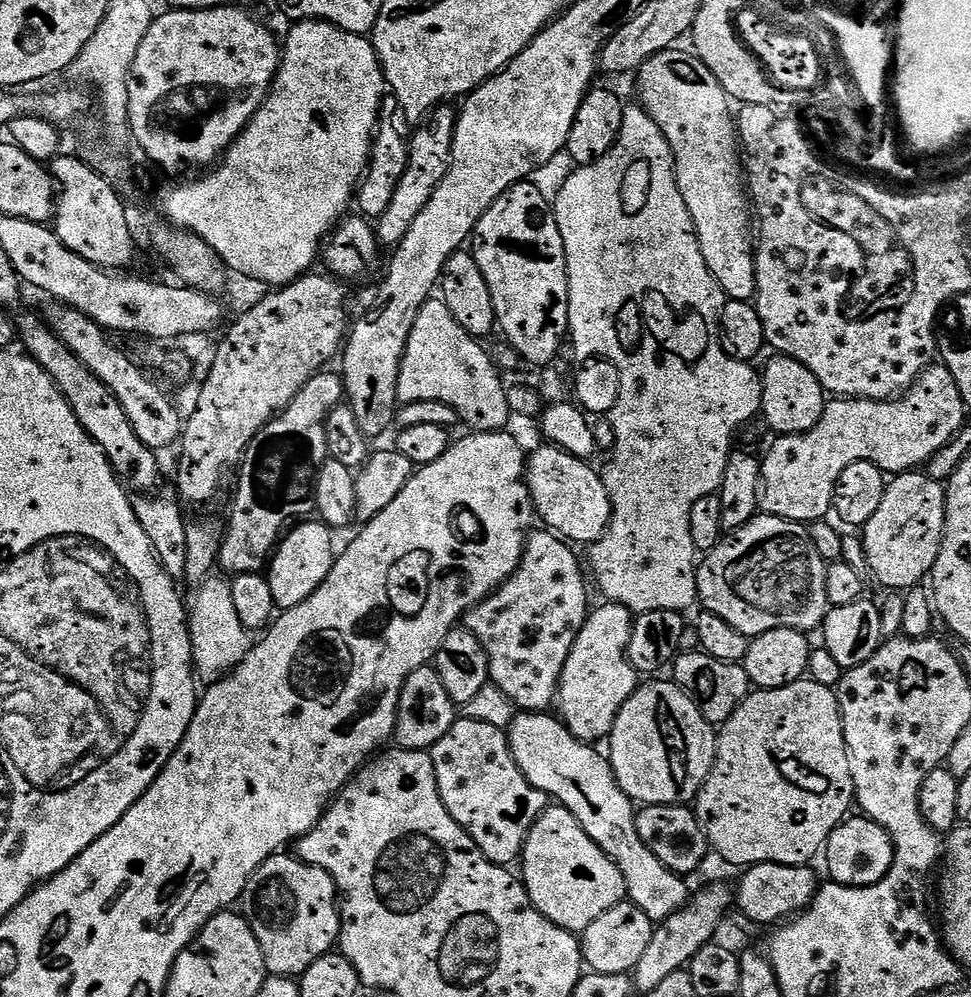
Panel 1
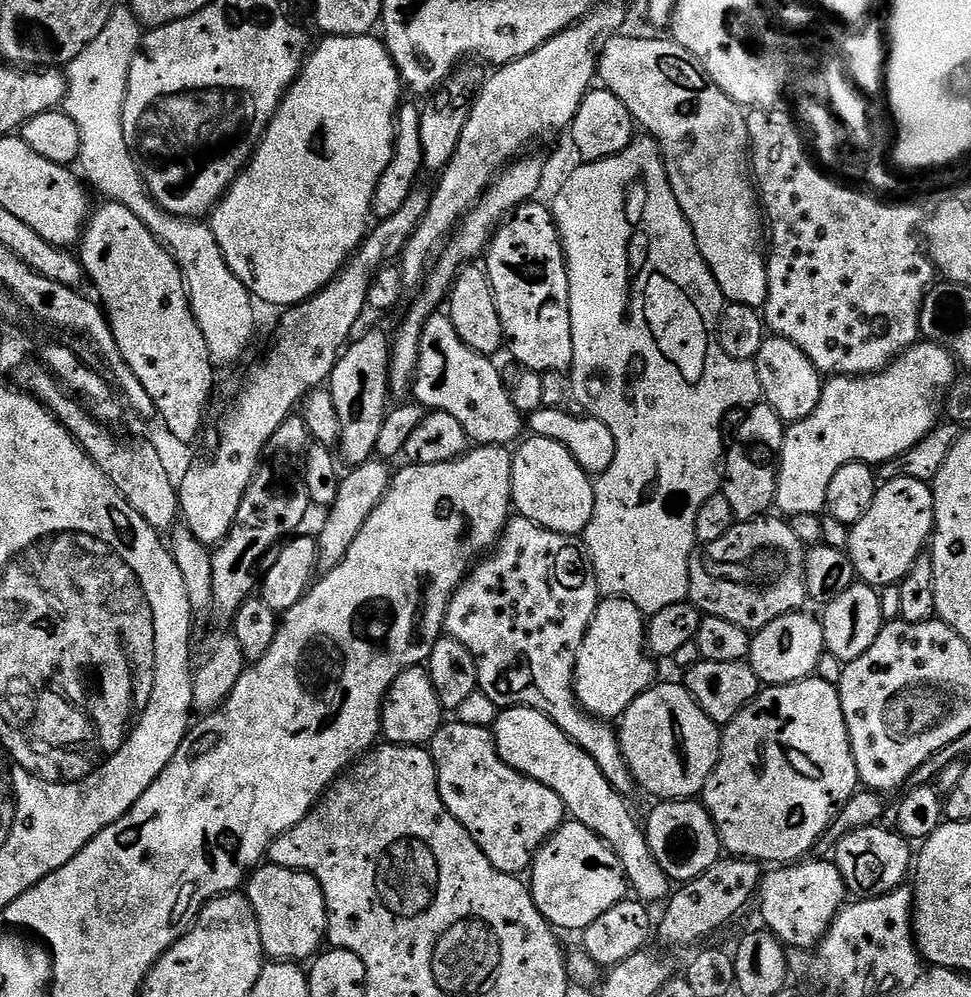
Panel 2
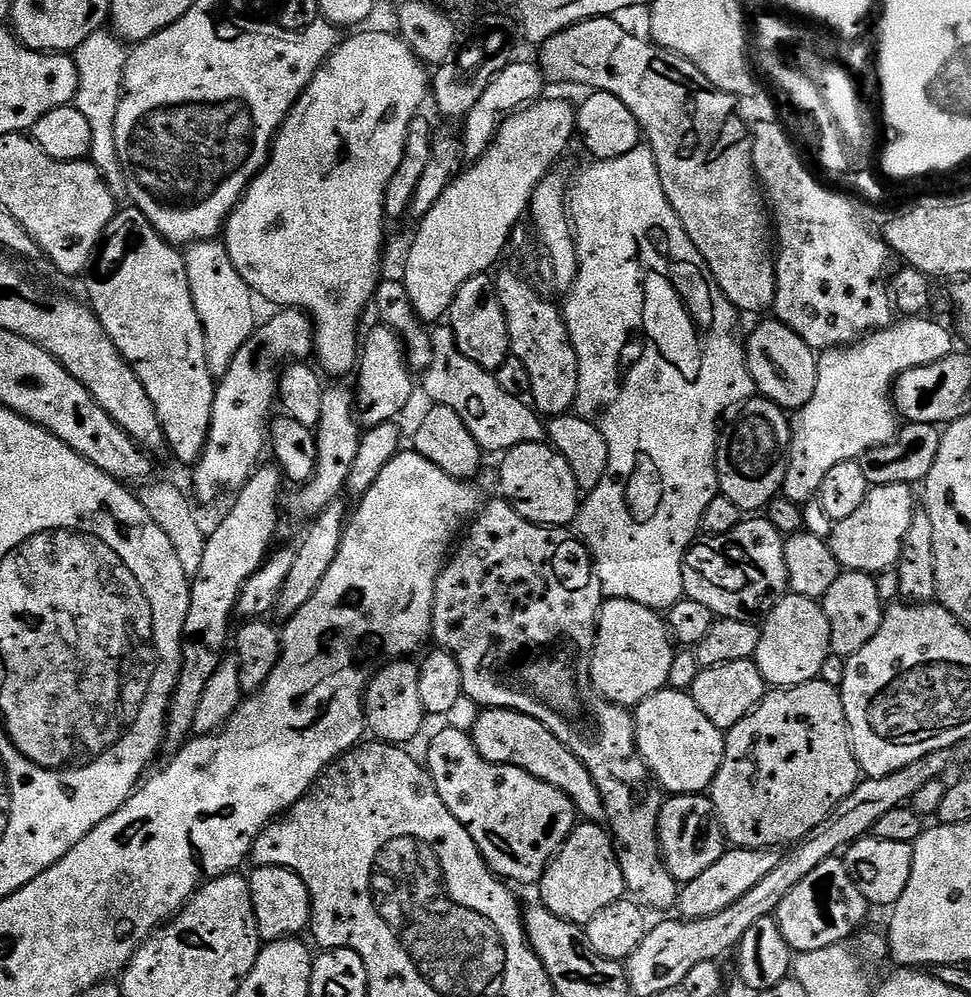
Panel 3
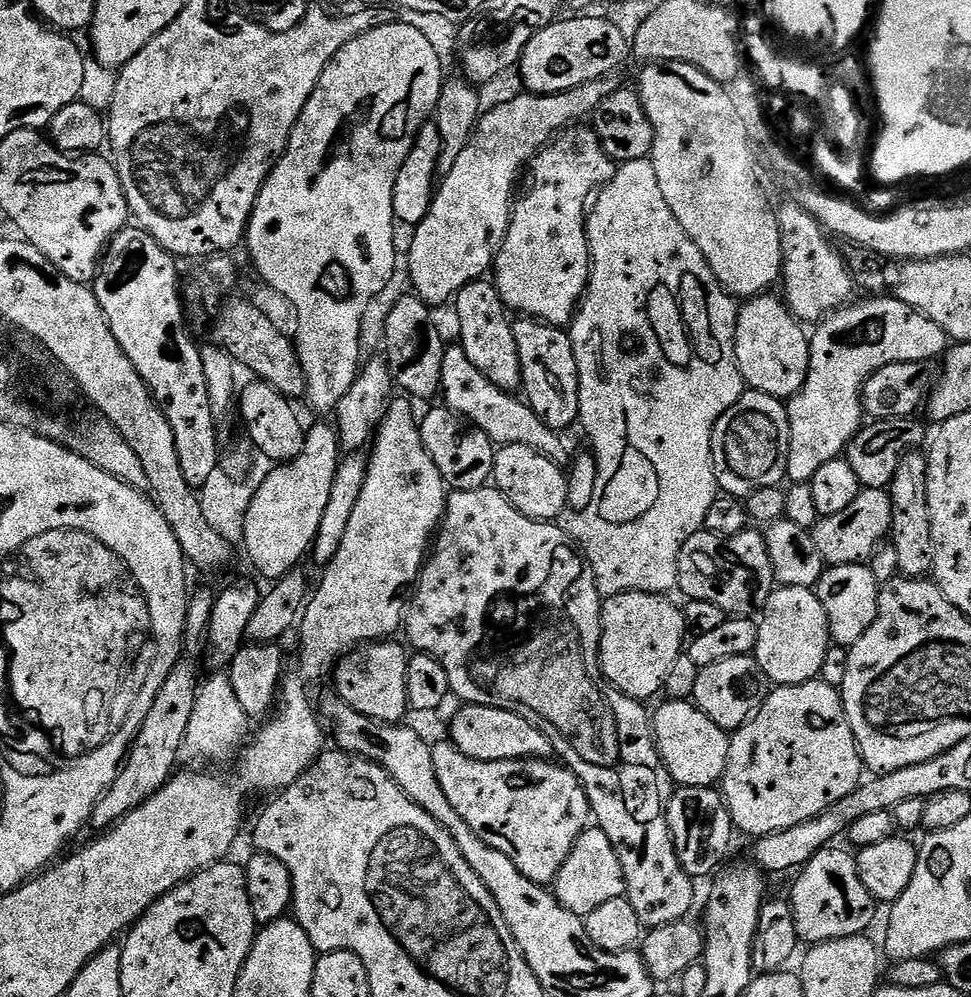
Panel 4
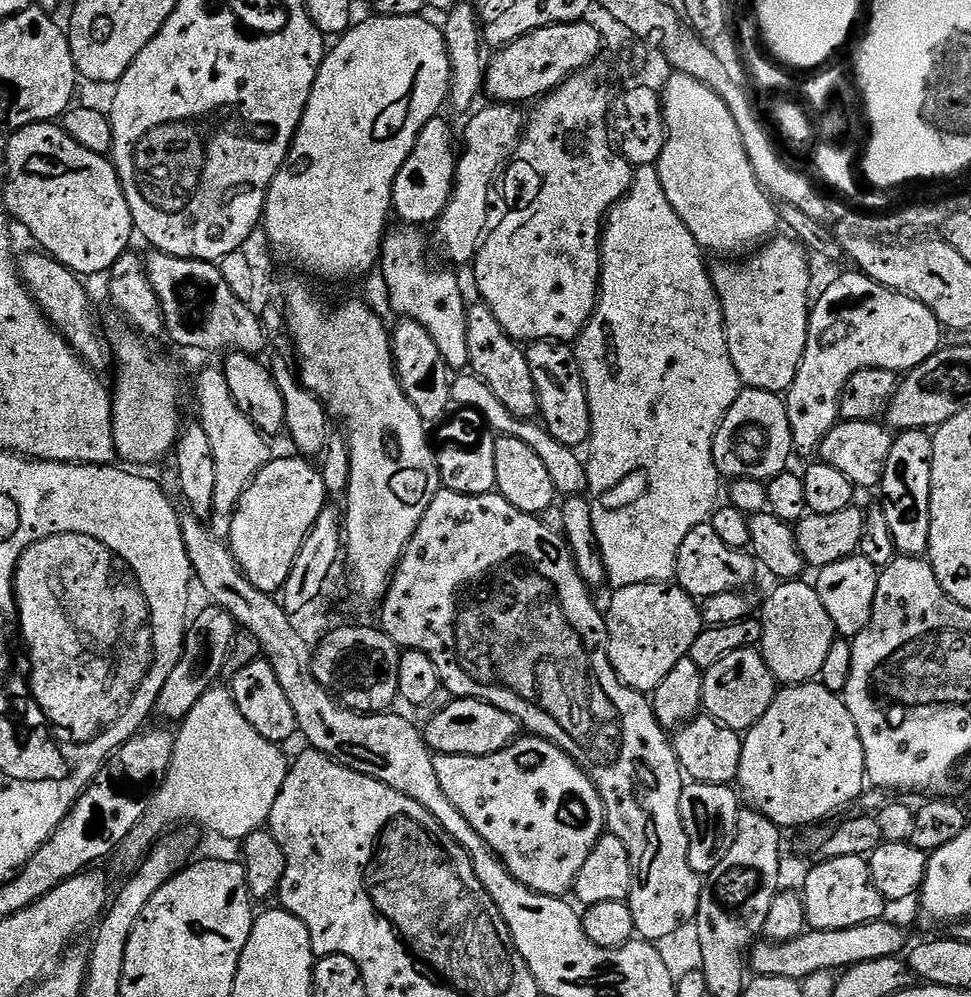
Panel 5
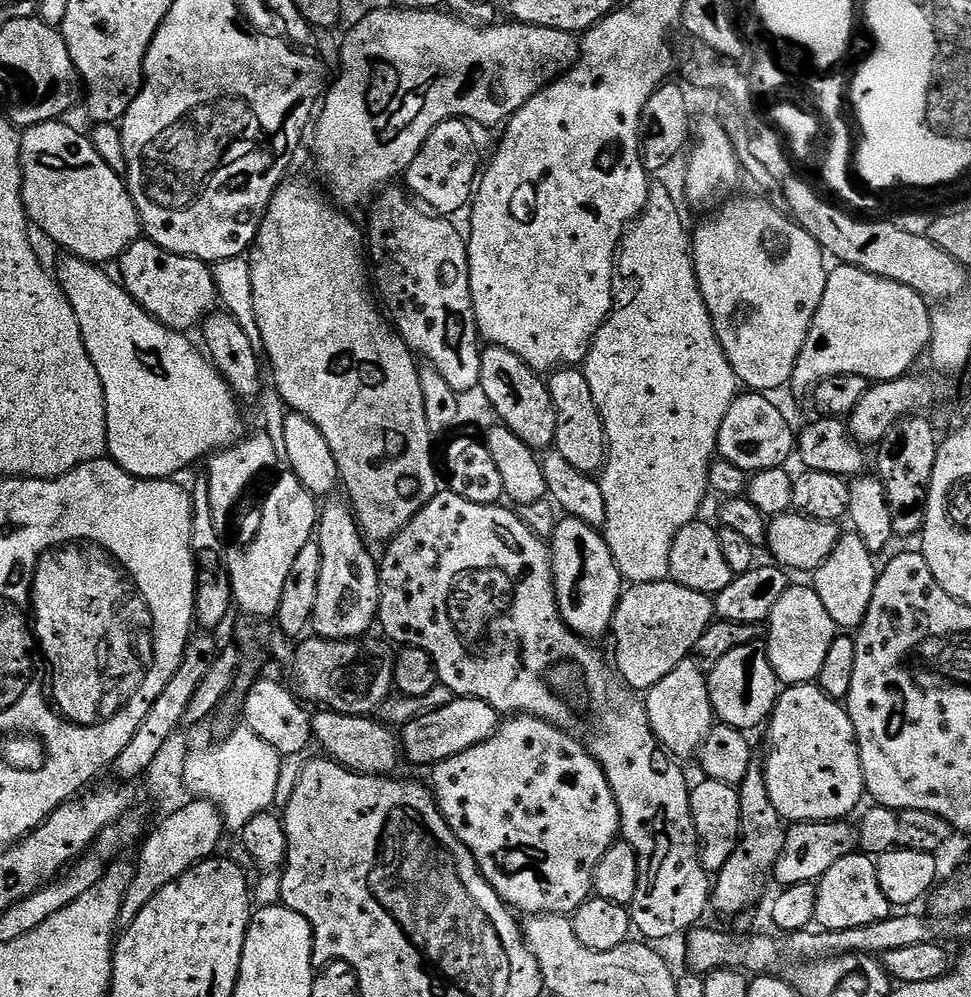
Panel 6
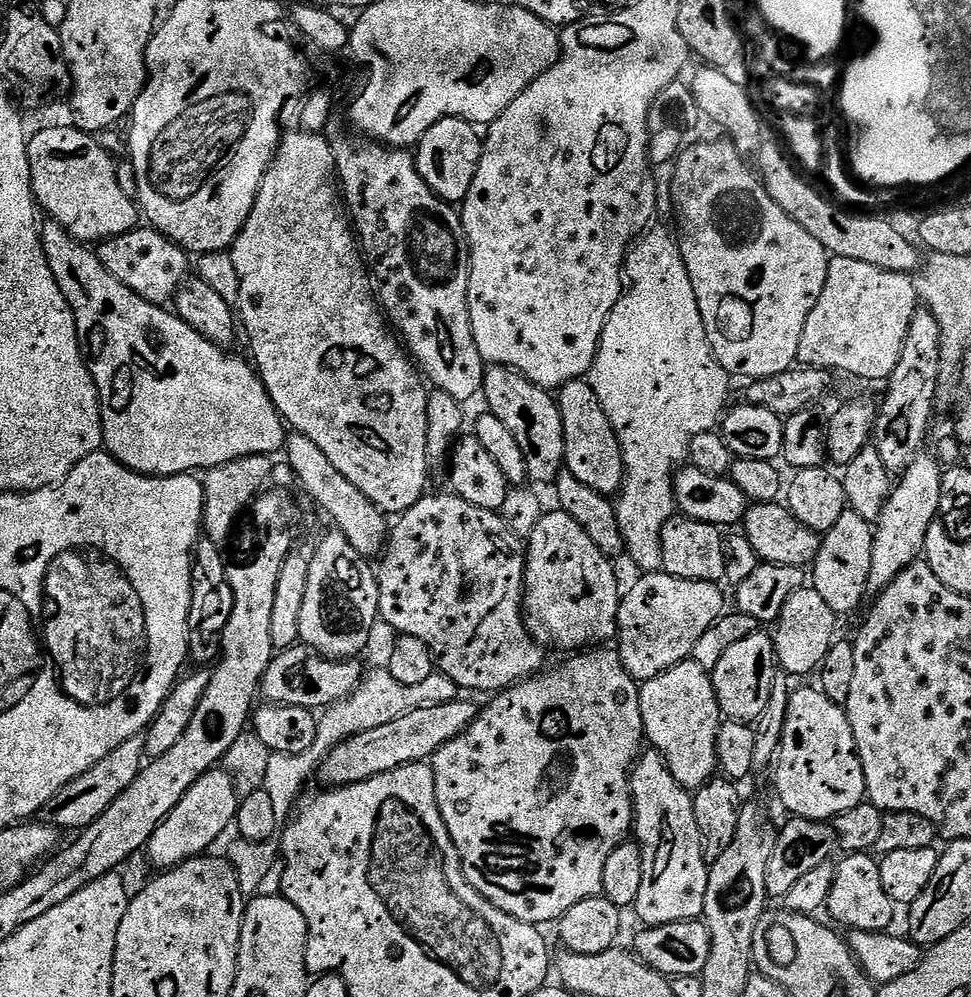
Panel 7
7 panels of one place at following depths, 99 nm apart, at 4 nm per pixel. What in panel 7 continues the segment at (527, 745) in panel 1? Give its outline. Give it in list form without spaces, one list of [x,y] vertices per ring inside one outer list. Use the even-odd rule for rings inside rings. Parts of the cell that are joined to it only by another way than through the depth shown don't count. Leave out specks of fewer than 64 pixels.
[[[463,698],[415,708],[402,718],[394,718],[394,722],[386,722],[386,726],[378,726],[378,730],[366,730],[336,744],[334,750],[330,750],[330,754],[320,763],[318,780],[324,786],[361,784],[364,780],[407,764],[431,761],[438,749],[461,736],[475,722],[477,711],[477,705]]]

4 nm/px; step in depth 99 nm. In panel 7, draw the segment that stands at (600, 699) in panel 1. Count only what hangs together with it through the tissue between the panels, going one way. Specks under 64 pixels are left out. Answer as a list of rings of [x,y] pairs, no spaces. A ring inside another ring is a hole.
[[[649,572],[632,589],[623,593],[616,619],[618,651],[626,670],[643,682],[689,659],[702,634],[719,616],[725,615],[719,583],[674,578],[669,572]]]

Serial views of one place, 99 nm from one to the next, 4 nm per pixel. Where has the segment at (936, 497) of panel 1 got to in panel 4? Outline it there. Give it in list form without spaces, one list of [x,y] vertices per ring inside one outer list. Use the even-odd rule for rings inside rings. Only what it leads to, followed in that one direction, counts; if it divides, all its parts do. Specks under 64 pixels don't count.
[[[864,488],[847,510],[833,516],[819,517],[810,531],[825,565],[871,561],[876,549],[889,539],[892,531],[892,497],[882,488]]]

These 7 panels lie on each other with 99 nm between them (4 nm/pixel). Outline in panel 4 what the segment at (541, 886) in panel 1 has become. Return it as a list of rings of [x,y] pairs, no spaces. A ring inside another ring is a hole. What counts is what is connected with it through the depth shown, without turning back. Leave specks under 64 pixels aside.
[[[598,826],[585,828],[574,850],[570,852],[570,858],[555,878],[554,895],[557,902],[575,916],[583,918],[590,914],[590,910],[598,910],[598,906],[625,895],[625,892],[622,862],[610,838],[606,838],[606,834]]]

